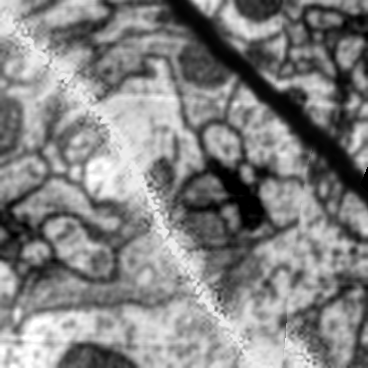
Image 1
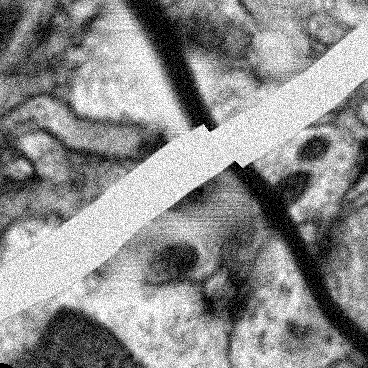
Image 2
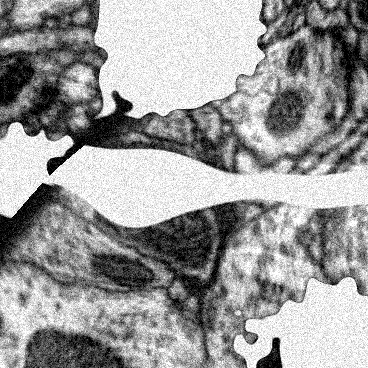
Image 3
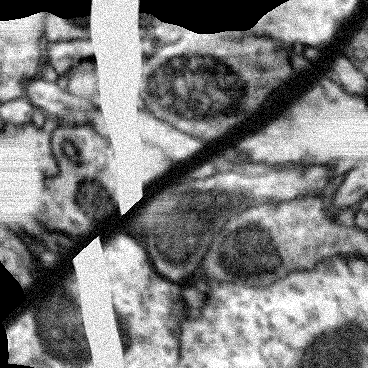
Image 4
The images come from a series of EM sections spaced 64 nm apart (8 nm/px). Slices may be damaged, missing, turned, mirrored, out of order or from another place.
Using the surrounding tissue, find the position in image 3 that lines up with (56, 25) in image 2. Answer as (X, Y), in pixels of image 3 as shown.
(65, 86)

